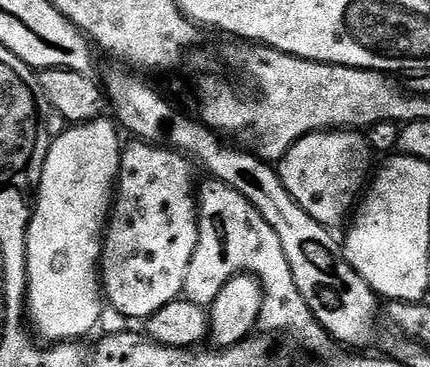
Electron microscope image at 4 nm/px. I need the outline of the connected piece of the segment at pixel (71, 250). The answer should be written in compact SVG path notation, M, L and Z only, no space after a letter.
M100 118L98 120L90 120L88 124L76 124L64 127L64 129L64 132L60 136L58 133L52 139L51 147L47 149L47 157L43 163L43 173L39 179L37 199L33 204L31 223L27 225L27 306L25 316L29 321L30 327L33 329L34 335L43 342L79 342L84 339L82 336L89 335L91 331L94 333L99 327L101 310L105 306L105 297L101 291L100 276L101 261L103 258L103 237L113 207L113 193L119 179L119 157L121 155L121 143L119 144L120 129L117 127L114 119Z

